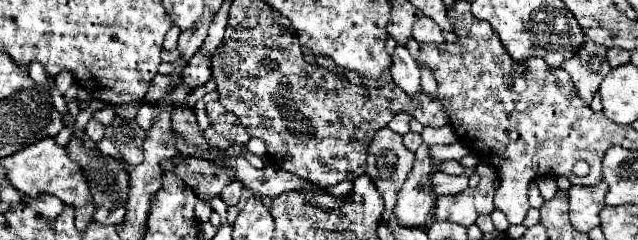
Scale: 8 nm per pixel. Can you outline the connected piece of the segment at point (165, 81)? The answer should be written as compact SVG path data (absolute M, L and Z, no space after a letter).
M157 74L157 76L153 78L153 82L151 82L151 88L149 88L147 96L145 96L145 104L155 104L155 102L161 100L171 88L173 88L173 80L171 80L169 76Z

